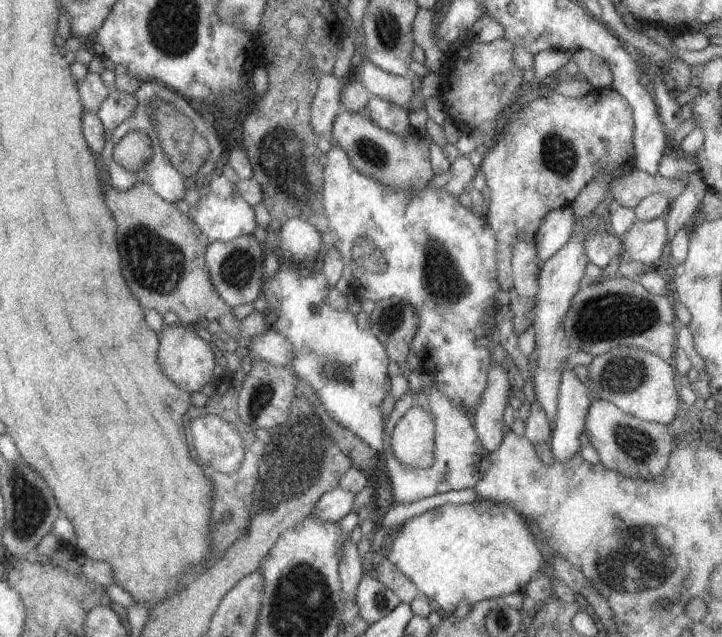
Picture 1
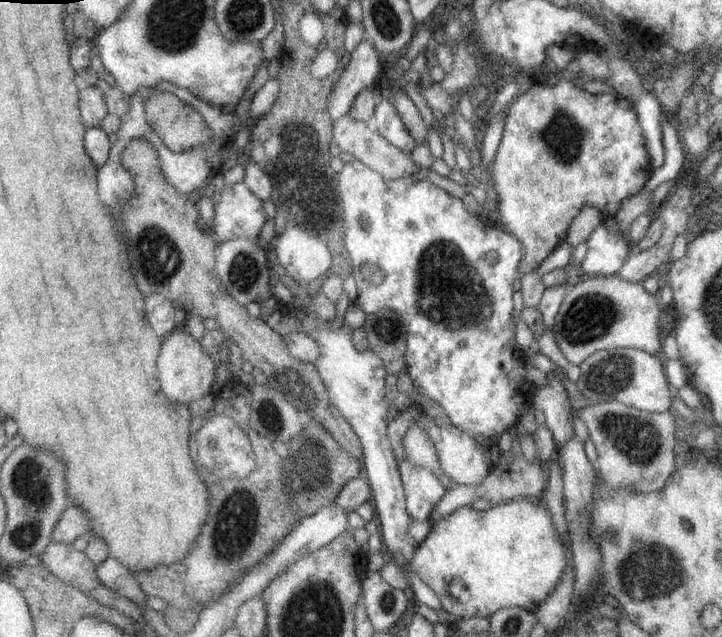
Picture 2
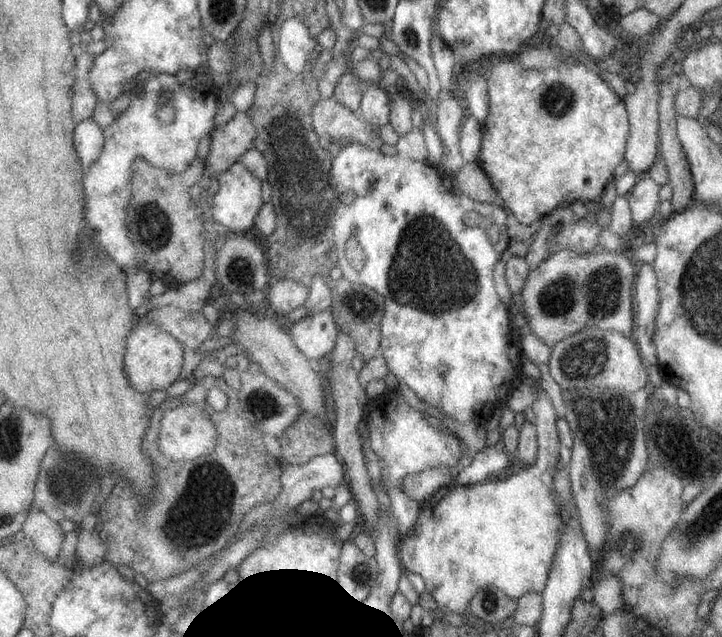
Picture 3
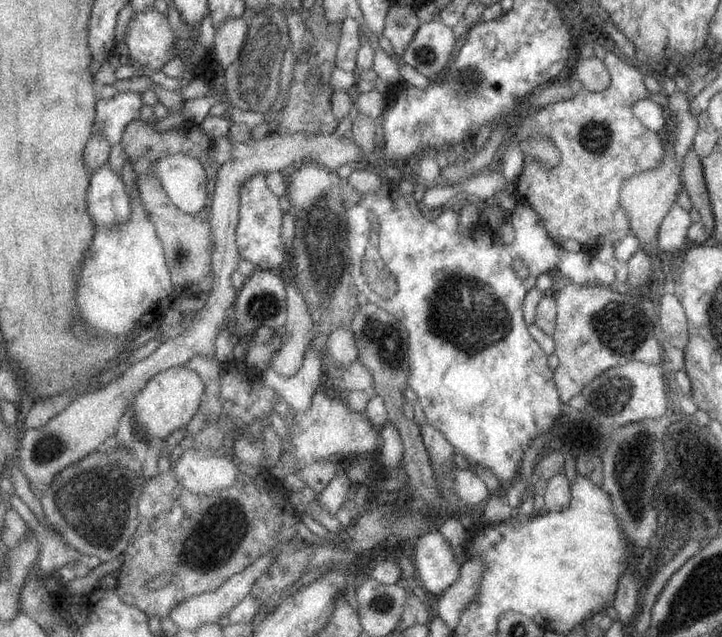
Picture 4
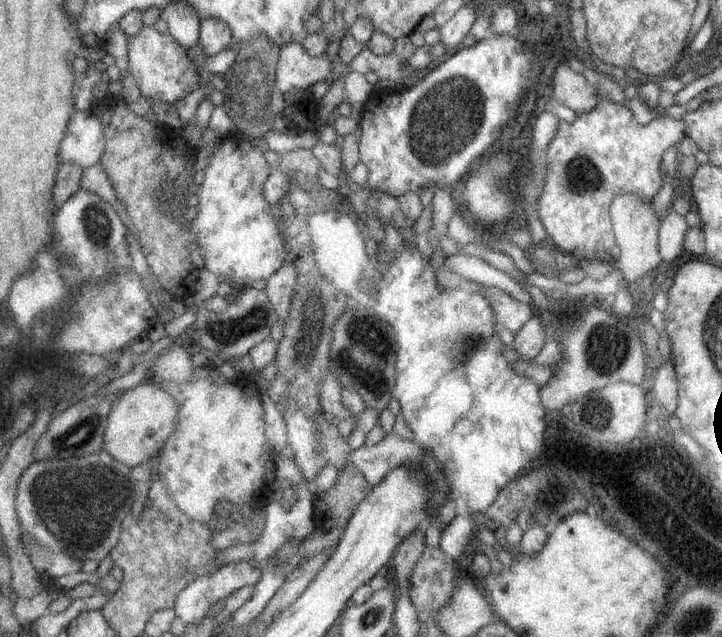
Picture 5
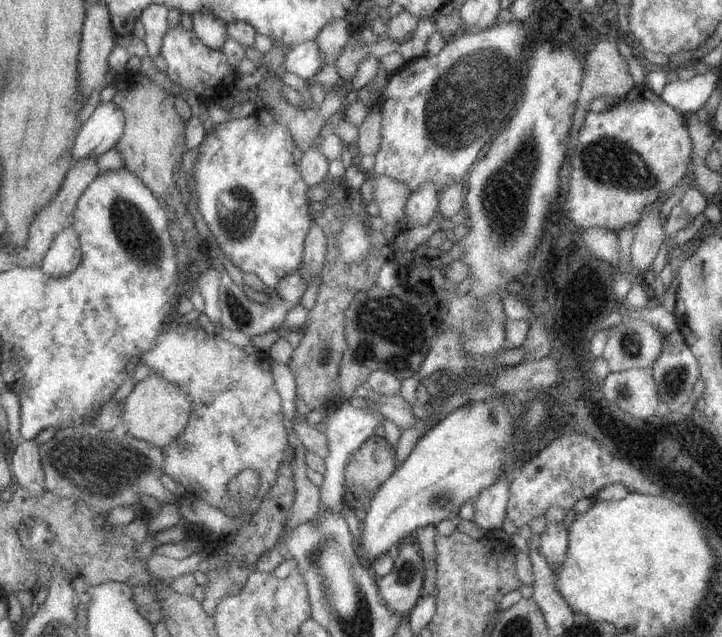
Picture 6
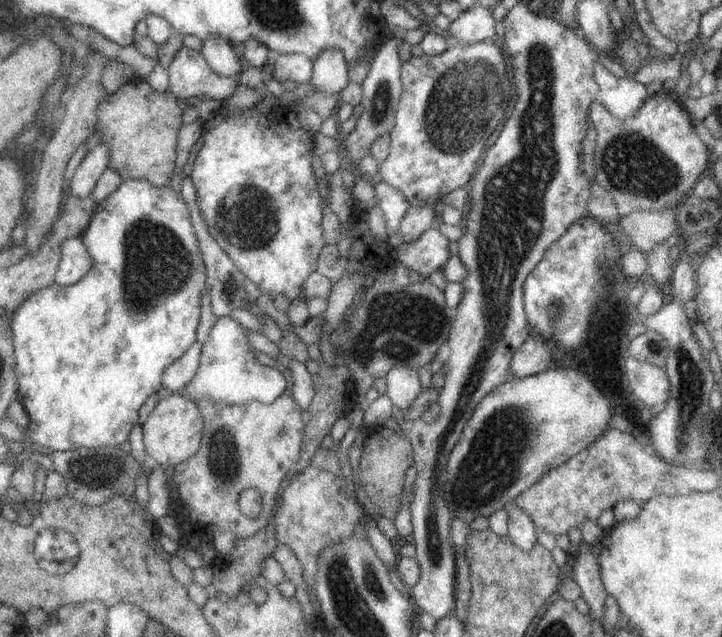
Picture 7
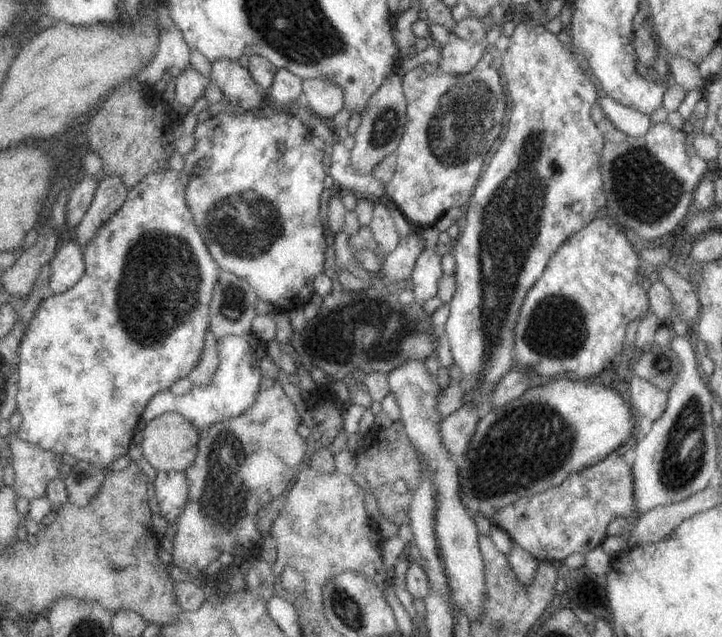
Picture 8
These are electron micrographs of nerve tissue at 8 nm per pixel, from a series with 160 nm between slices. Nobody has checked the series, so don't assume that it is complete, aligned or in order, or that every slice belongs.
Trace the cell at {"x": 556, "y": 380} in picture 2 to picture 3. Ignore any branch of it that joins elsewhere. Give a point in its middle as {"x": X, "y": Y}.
{"x": 503, "y": 534}

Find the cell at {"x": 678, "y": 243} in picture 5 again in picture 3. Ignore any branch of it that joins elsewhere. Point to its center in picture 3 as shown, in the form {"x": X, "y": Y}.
{"x": 643, "y": 198}

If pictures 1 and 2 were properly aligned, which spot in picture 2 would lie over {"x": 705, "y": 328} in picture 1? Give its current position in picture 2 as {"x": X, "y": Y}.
{"x": 700, "y": 324}

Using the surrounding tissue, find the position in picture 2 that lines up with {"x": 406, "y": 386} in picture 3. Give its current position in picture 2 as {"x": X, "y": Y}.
{"x": 431, "y": 413}

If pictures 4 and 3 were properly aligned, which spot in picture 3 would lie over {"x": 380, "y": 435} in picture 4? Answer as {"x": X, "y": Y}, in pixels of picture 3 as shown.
{"x": 356, "y": 405}

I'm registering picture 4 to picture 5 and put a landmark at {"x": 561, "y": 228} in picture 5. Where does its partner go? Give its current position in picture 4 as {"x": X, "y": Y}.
{"x": 571, "y": 212}

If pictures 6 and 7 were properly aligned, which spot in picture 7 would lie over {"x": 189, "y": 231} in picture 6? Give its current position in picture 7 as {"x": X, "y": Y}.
{"x": 201, "y": 239}

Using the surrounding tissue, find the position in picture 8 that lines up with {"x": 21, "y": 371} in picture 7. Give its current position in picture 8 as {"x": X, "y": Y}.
{"x": 21, "y": 378}

